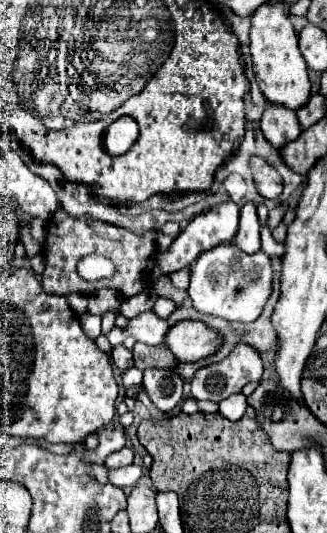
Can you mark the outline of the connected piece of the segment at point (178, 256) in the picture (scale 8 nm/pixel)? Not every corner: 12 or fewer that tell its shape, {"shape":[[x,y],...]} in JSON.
{"shape":[[223,202],[195,216],[167,252],[149,262],[149,280],[181,270],[201,252],[231,242],[239,206]]}

